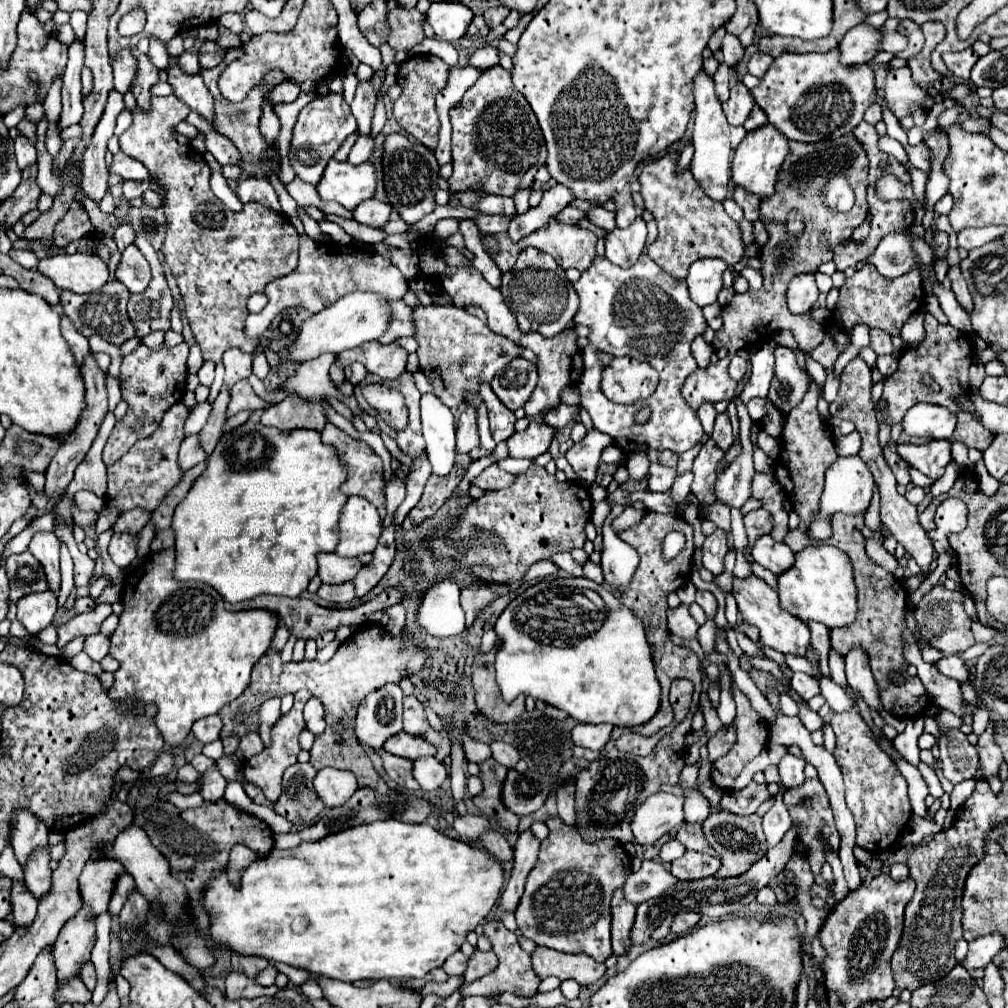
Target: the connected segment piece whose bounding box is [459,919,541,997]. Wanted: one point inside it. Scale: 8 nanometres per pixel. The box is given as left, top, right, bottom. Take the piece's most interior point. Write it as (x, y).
(513, 974)

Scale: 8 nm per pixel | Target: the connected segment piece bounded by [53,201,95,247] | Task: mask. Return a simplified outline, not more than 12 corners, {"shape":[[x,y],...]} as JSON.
{"shape":[[75,201],[55,225],[53,243],[69,241],[95,233],[91,219]]}

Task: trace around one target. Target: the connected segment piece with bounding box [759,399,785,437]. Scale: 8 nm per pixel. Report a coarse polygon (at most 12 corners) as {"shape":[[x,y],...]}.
{"shape":[[767,399],[767,415],[759,423],[765,433],[779,437],[785,415]]}

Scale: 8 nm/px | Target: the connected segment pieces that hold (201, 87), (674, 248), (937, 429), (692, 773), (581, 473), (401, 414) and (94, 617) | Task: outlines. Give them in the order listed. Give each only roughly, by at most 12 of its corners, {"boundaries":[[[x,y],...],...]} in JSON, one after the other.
{"boundaries":[[[167,69],[175,95],[213,125],[213,95],[201,75]],[[677,151],[639,175],[659,237],[647,255],[675,279],[701,257],[743,257],[739,223]],[[917,403],[905,413],[911,437],[951,439],[955,415]],[[701,759],[693,765],[687,763],[681,771],[679,785],[693,789]],[[593,429],[567,449],[575,475],[591,485],[601,453],[611,445],[607,433]],[[375,383],[363,397],[392,429],[407,426],[399,391]],[[109,603],[81,613],[57,629],[57,647],[75,637],[99,633],[111,613]]]}

